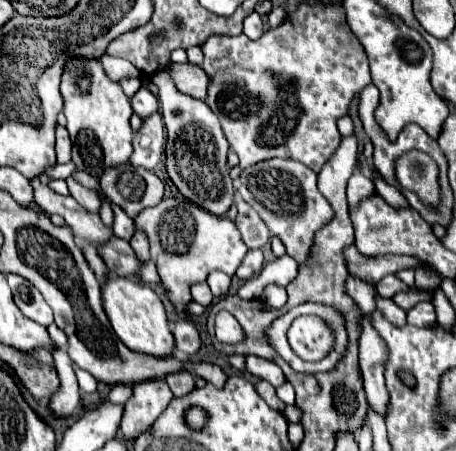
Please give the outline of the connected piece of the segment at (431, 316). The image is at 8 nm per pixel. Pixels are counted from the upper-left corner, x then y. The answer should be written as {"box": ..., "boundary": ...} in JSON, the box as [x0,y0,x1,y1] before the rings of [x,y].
{"box":[407,301,435,328],"boundary":[[[421,301],[407,312],[407,322],[419,328],[425,328],[435,321],[435,306],[431,304],[431,301]]]}

